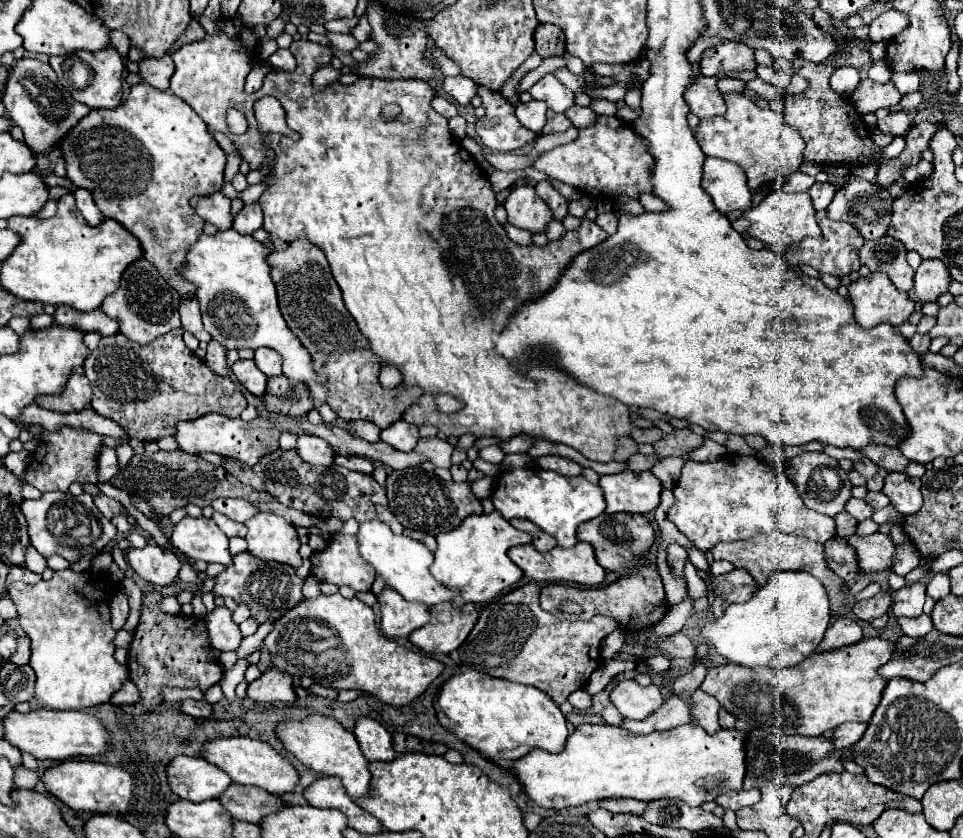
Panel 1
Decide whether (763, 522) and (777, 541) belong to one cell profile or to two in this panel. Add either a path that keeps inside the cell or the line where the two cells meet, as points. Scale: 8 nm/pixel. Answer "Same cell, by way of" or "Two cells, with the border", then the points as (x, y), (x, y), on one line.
Two cells, with the border (712, 551), (712, 548), (720, 542), (744, 541), (760, 534), (771, 534), (777, 531), (787, 532), (823, 545)

